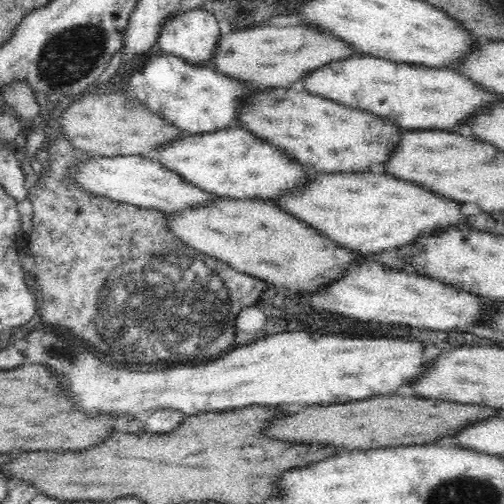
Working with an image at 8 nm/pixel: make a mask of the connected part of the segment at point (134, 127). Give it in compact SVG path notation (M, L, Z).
M90 94L86 98L77 97L76 101L70 101L70 106L66 110L62 110L59 121L61 124L60 134L68 135L70 143L74 147L94 156L136 156L142 155L150 157L156 148L160 148L166 142L172 140L180 140L184 133L182 129L168 123L164 117L160 117L158 113L150 111L146 108L146 104L138 99L134 99L128 94Z

